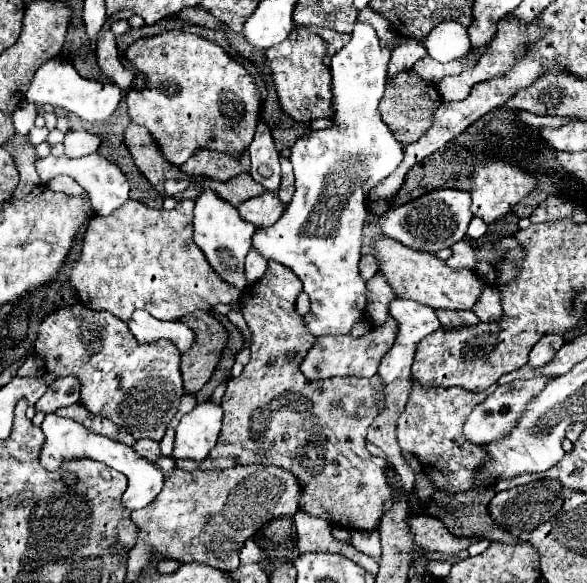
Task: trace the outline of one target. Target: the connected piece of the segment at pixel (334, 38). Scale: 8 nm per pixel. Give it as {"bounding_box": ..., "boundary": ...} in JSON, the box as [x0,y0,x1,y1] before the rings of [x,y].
{"bounding_box":[311,28,349,62],"boundary":[[[311,28],[317,36],[321,36],[325,42],[327,42],[327,52],[325,52],[325,62],[331,60],[331,56],[341,50],[341,46],[345,46],[349,42],[349,36],[347,34],[339,34],[335,30],[327,30],[327,28]]]}

